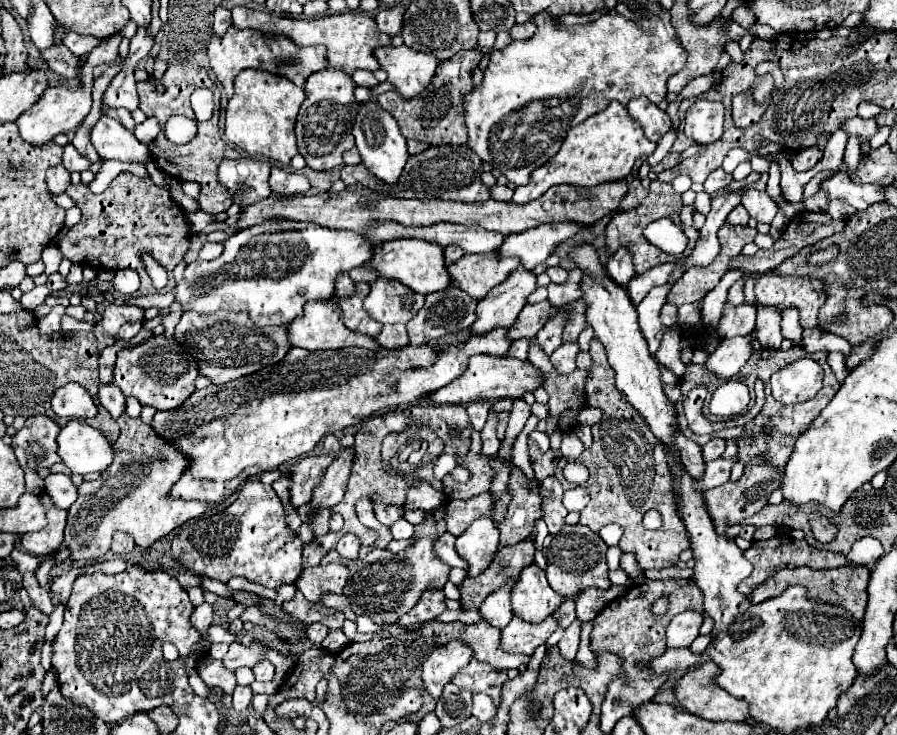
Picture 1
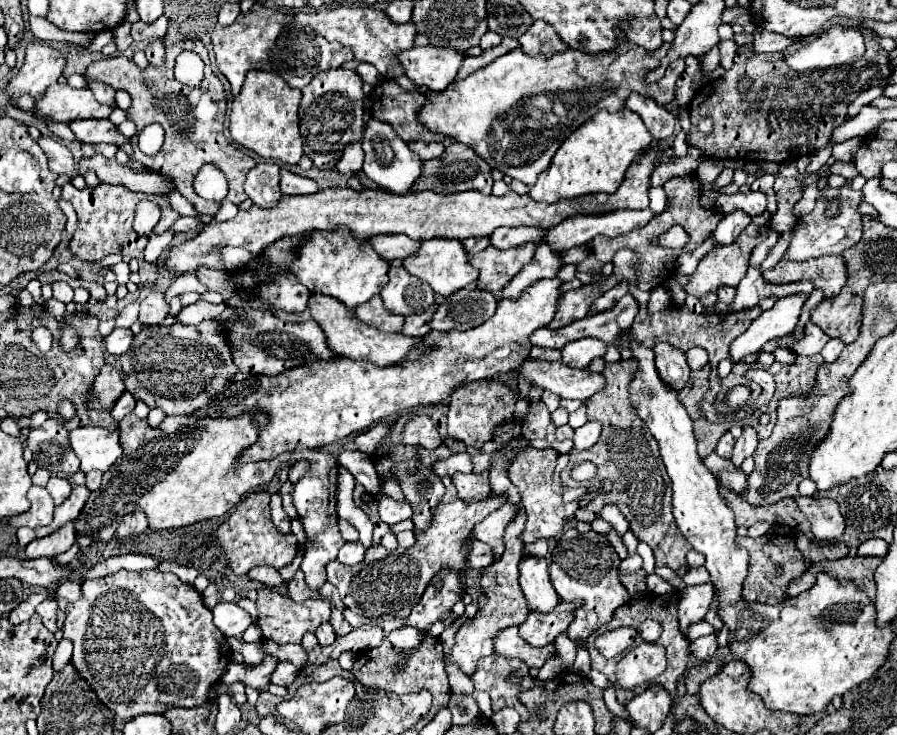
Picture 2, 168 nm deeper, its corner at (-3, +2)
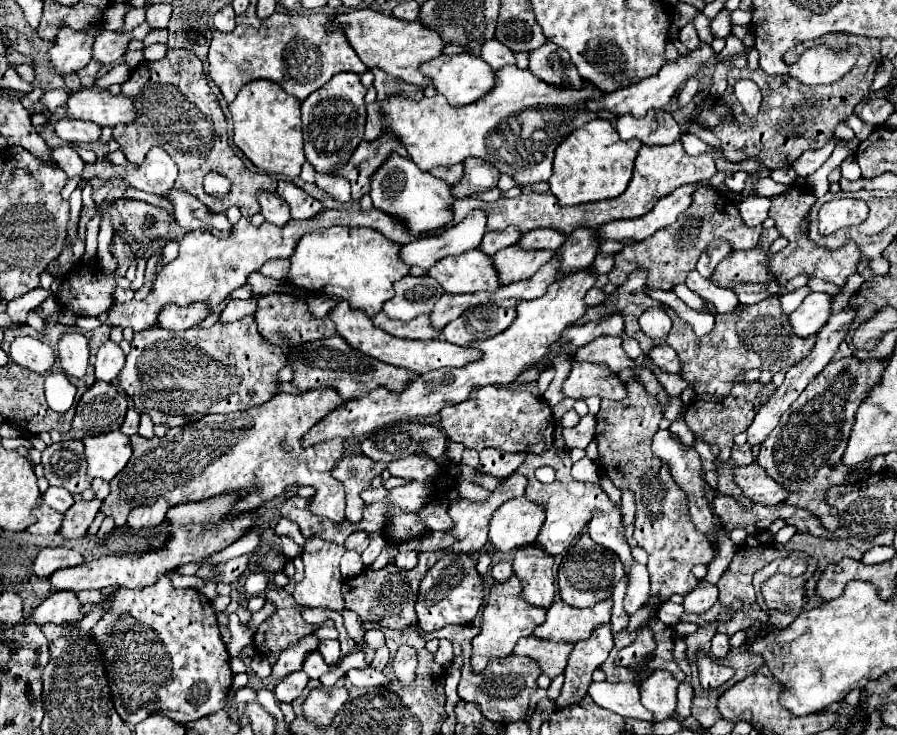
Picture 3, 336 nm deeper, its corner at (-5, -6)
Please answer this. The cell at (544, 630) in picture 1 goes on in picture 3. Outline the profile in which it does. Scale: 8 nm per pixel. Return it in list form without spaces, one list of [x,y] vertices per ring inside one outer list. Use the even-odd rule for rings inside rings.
[[[611,599],[601,601],[587,609],[575,609],[563,601],[555,601],[547,609],[545,623],[535,627],[533,635],[553,643],[559,643],[559,641],[575,643],[579,639],[587,639],[597,625],[607,623],[611,619],[611,607],[613,607]]]

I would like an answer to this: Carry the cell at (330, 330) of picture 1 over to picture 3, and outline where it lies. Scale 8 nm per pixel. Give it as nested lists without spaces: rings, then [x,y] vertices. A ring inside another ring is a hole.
[[[347,301],[337,303],[329,315],[327,315],[333,323],[335,323],[335,331],[339,333],[339,337],[343,337],[351,347],[355,347],[357,351],[363,351],[365,355],[371,355],[383,363],[389,363],[393,367],[403,367],[409,371],[415,371],[415,375],[423,375],[427,371],[435,371],[441,367],[463,367],[469,361],[479,359],[479,351],[477,349],[469,349],[469,347],[455,347],[453,343],[441,341],[441,339],[433,339],[433,341],[405,341],[405,339],[397,339],[387,335],[385,331],[377,329],[373,325],[373,321],[363,315],[363,311],[355,311],[349,307]]]

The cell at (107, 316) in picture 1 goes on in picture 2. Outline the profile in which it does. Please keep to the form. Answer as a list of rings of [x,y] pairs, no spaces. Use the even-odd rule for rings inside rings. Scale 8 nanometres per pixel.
[[[153,291],[143,299],[141,311],[139,311],[139,321],[141,323],[145,323],[145,325],[161,325],[167,315],[169,315],[169,303],[165,301],[163,291]]]

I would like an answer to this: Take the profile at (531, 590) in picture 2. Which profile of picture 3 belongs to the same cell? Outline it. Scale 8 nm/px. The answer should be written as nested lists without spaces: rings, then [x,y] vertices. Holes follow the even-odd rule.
[[[537,545],[523,547],[515,553],[513,573],[523,587],[523,599],[535,607],[551,607],[555,597],[553,583],[553,557],[541,551]]]

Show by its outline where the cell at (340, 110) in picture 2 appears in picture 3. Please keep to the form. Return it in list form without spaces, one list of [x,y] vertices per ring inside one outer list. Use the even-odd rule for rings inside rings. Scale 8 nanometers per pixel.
[[[339,73],[301,103],[305,155],[317,173],[335,173],[343,163],[347,163],[347,159],[351,159],[351,151],[355,151],[363,139],[365,93],[367,89],[361,85],[359,75]]]

